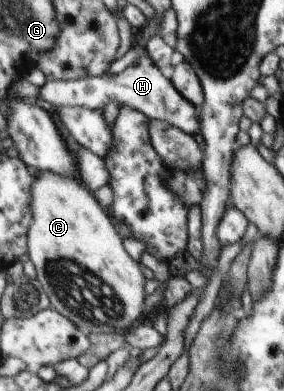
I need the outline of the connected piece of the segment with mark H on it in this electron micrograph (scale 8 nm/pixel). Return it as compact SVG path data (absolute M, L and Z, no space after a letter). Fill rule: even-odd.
M150 56L144 57L141 63L132 65L116 76L105 73L99 77L87 76L73 81L48 82L41 87L39 98L40 102L49 107L88 107L94 110L104 110L106 105L114 99L121 104L121 108L137 108L150 120L169 122L189 135L199 133L199 112L196 110L196 105L183 96L171 79L162 75Z

